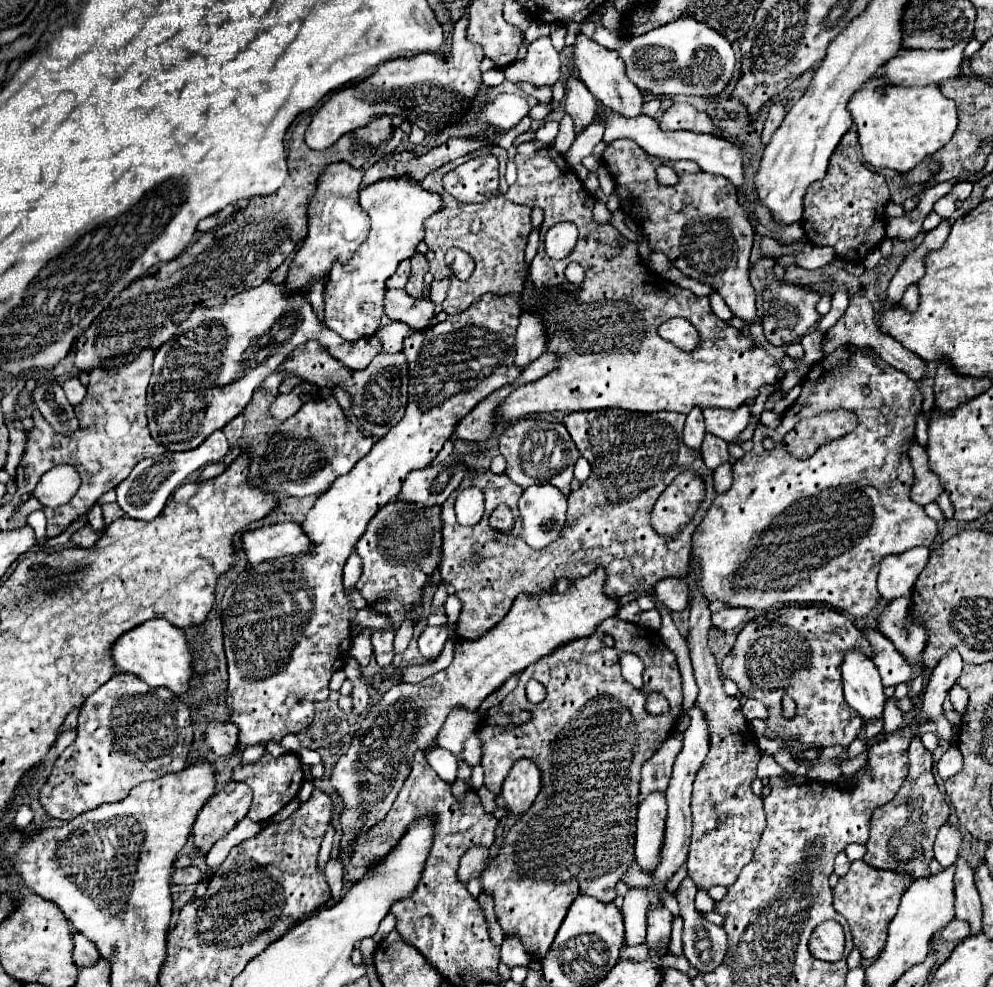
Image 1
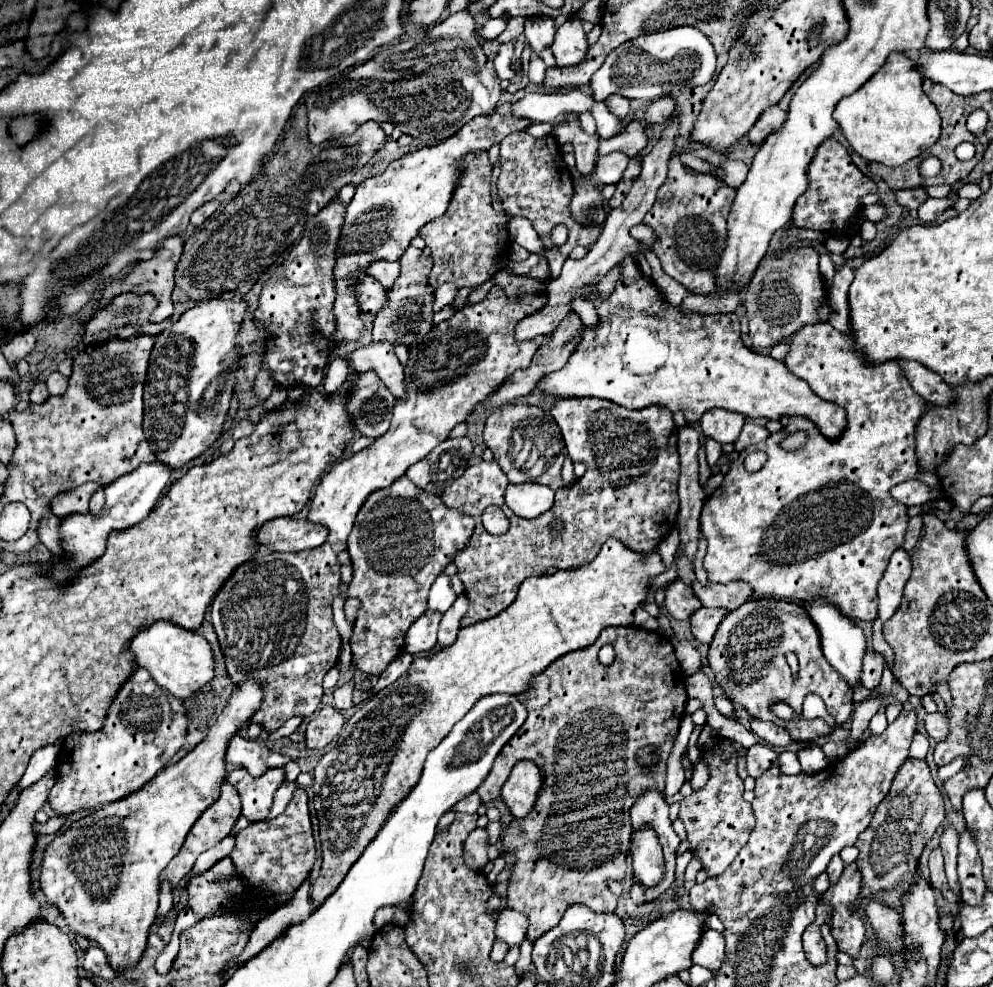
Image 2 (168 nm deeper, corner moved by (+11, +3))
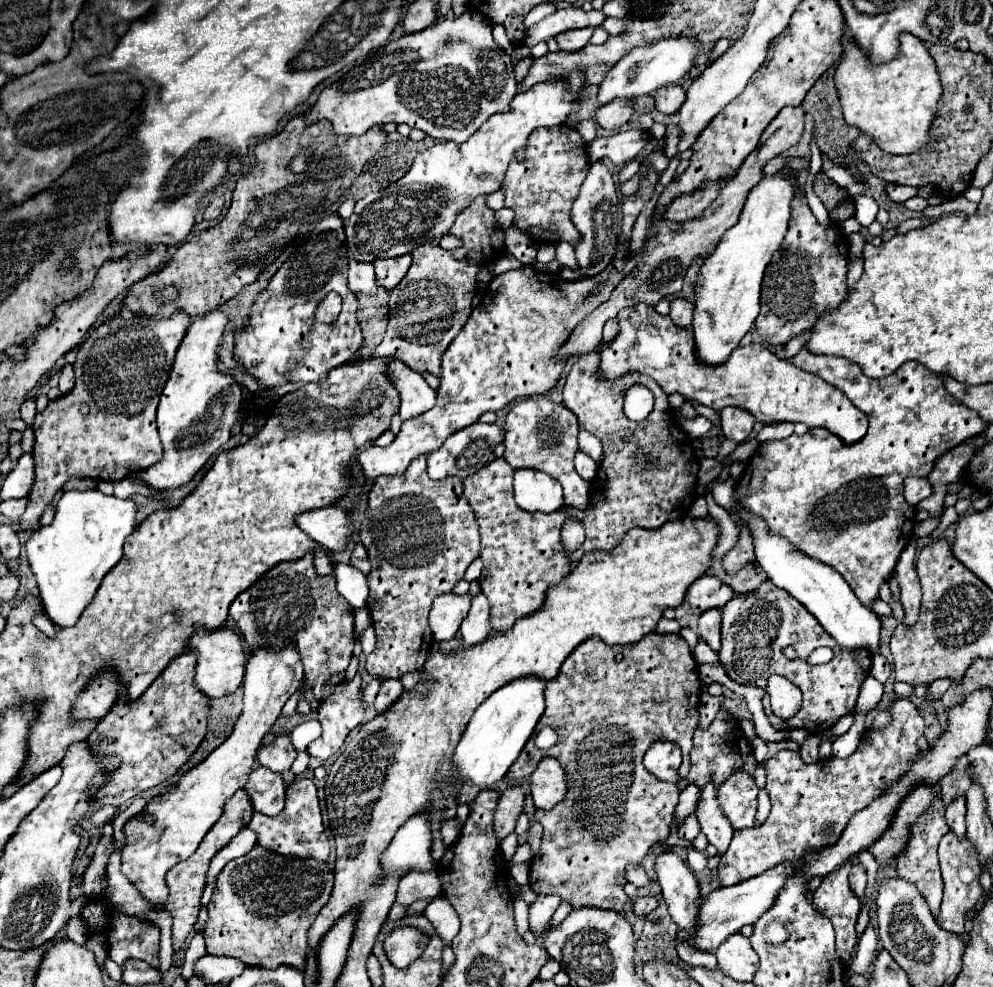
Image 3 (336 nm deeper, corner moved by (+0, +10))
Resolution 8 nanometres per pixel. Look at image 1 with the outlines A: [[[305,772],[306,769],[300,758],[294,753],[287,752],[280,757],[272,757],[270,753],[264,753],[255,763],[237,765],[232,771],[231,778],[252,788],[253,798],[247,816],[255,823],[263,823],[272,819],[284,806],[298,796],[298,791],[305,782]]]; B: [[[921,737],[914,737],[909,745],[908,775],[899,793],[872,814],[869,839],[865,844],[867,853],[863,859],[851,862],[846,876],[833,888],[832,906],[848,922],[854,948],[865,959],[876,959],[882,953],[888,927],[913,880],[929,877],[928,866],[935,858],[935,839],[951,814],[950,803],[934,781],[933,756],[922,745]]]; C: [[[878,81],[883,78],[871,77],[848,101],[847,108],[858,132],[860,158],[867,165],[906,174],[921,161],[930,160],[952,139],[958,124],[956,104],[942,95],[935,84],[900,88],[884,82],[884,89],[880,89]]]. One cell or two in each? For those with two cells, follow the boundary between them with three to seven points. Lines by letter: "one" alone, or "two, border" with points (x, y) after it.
A: one
B: two, border (862, 860), (876, 868), (906, 873), (913, 879)
C: one

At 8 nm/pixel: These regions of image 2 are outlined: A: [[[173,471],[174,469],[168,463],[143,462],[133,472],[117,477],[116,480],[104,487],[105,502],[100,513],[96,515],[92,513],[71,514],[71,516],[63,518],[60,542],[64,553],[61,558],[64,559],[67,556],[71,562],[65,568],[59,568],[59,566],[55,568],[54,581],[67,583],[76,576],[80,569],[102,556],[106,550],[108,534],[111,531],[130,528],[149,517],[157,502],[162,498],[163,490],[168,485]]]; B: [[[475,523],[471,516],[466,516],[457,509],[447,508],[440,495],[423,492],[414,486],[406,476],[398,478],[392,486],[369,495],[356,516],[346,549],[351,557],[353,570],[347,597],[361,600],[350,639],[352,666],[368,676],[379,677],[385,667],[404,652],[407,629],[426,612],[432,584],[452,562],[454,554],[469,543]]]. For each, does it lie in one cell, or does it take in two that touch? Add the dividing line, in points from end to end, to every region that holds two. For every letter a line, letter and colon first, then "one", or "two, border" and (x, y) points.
A: one
B: one

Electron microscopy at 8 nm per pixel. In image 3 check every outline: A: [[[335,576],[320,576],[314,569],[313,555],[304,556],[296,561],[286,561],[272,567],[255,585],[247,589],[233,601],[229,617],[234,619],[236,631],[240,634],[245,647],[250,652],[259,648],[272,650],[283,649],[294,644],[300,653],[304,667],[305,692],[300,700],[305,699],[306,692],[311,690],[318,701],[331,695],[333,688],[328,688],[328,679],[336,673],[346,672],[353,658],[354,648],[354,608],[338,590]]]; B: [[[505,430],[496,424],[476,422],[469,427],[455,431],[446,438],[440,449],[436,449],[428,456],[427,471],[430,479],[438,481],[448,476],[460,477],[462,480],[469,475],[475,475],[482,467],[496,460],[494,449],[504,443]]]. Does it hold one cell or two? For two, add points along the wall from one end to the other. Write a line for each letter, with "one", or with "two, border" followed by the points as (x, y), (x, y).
A: one
B: one

